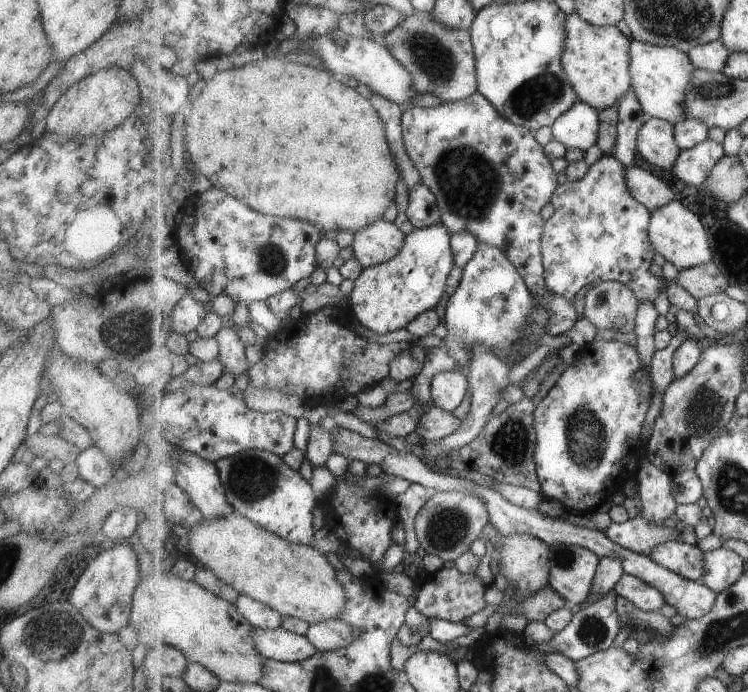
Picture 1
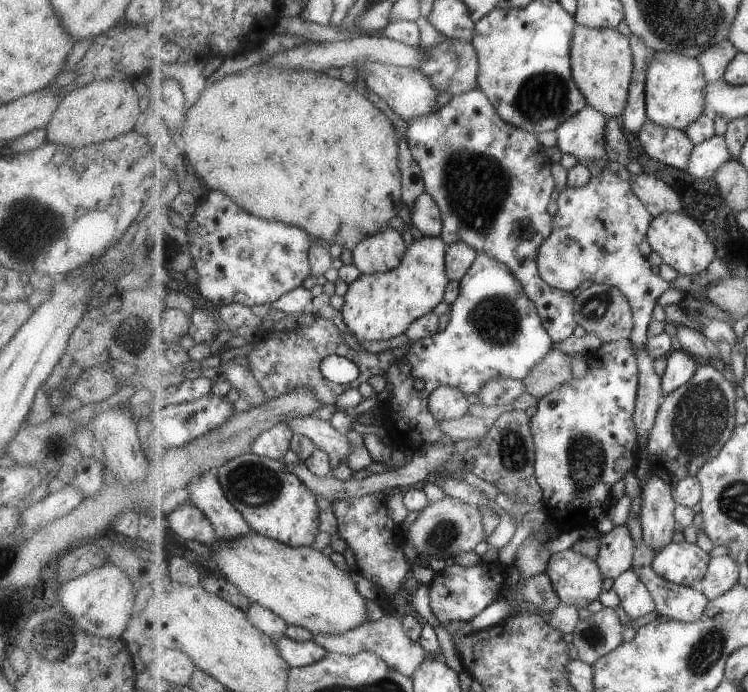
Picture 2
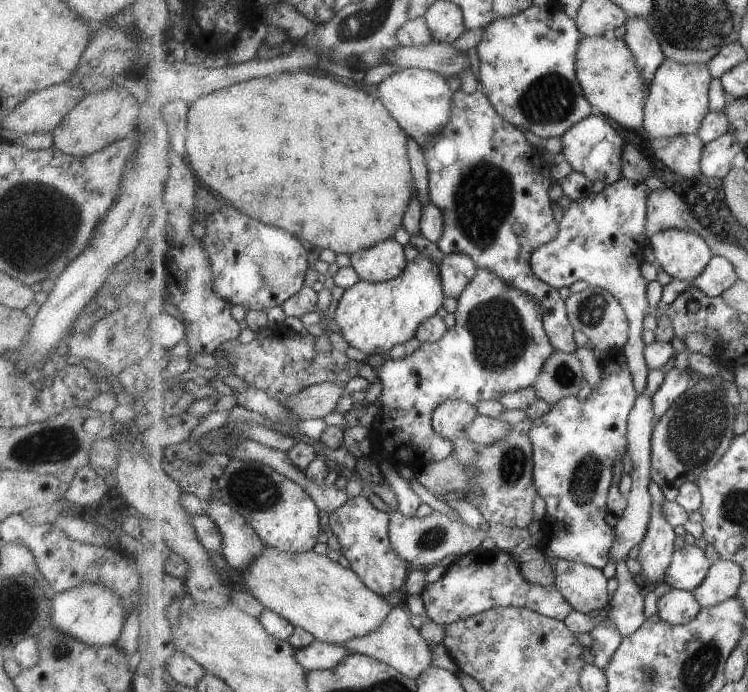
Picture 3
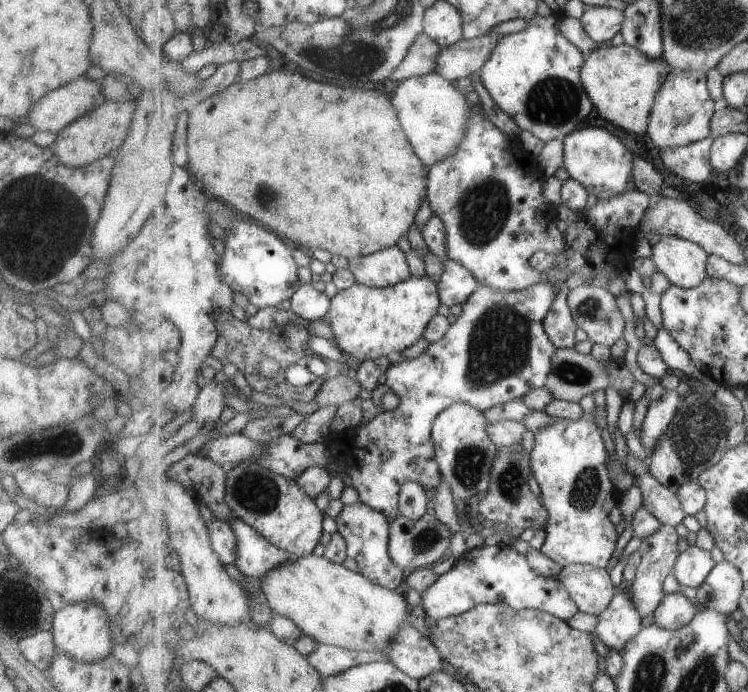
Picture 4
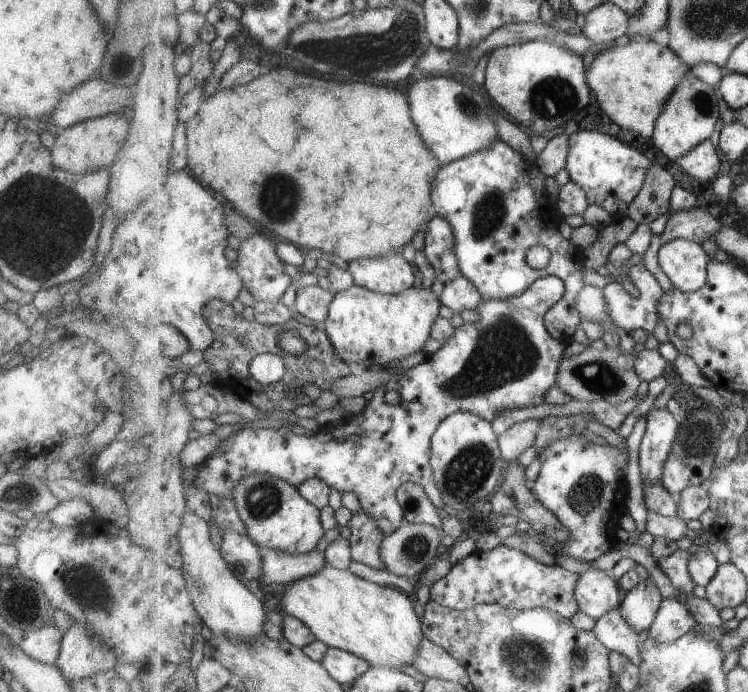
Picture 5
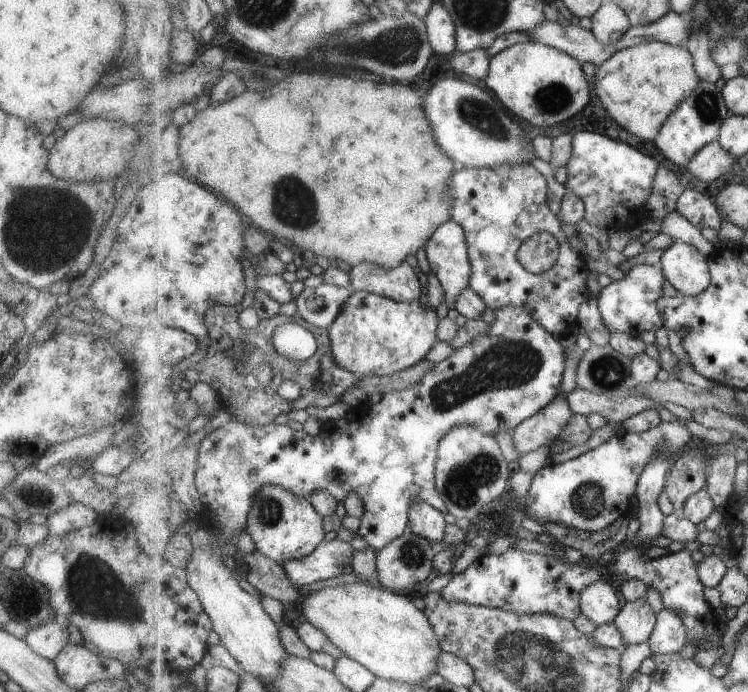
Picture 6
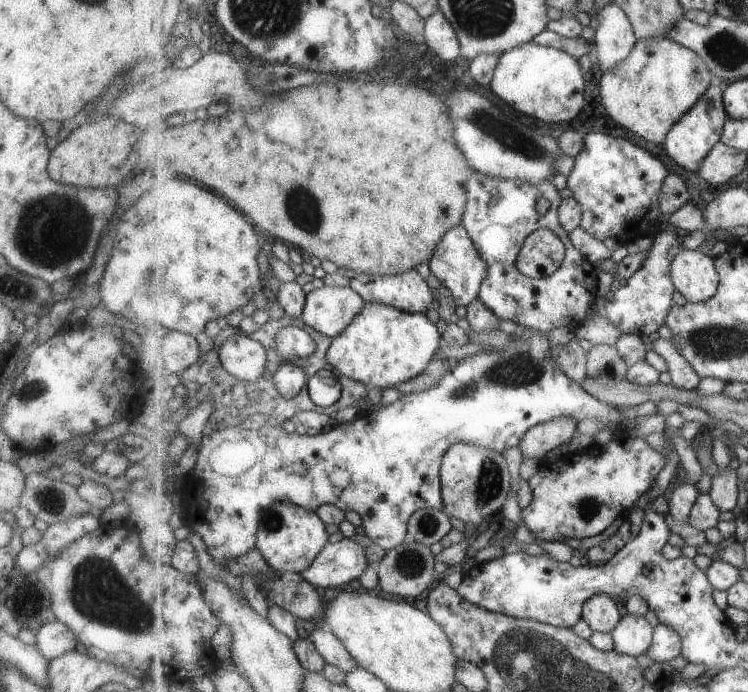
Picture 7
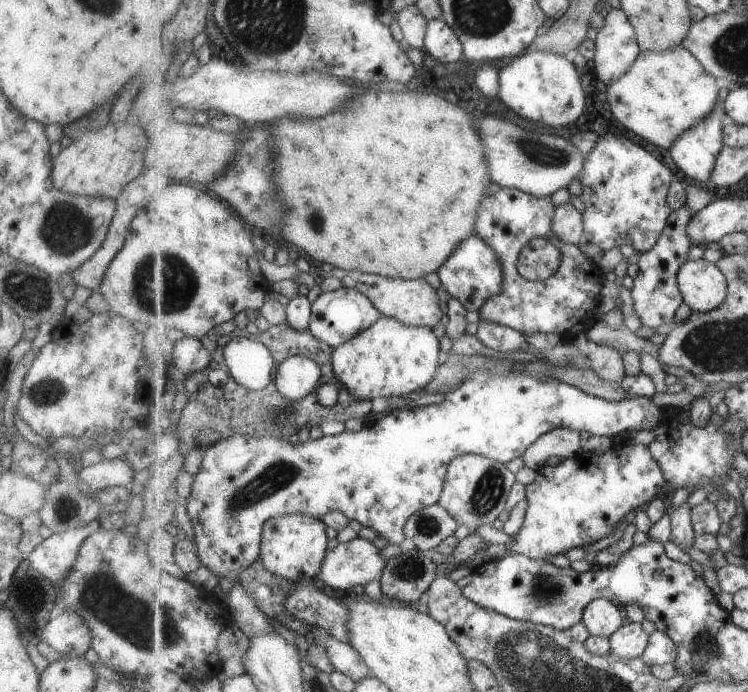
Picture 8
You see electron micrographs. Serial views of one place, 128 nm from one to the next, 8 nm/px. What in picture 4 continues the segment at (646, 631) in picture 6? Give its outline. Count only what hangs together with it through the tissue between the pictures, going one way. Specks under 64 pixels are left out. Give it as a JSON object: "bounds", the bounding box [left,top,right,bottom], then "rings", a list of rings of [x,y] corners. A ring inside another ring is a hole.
{"bounds":[632,525,681,617],"rings":[[[663,525],[654,534],[646,537],[639,548],[641,554],[641,562],[638,564],[636,579],[632,584],[632,595],[641,616],[646,617],[648,614],[655,614],[657,607],[661,604],[663,593],[663,582],[667,580],[667,576],[672,574],[674,566],[681,550],[679,550],[679,534],[674,526]]]}

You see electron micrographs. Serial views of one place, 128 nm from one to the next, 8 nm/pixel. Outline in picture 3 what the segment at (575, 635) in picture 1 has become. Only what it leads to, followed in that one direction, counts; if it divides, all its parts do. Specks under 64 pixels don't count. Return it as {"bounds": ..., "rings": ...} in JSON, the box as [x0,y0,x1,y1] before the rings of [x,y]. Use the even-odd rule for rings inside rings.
{"bounds":[590,617,624,669],"rings":[[[609,617],[601,620],[590,632],[590,636],[594,641],[591,647],[594,664],[602,669],[607,668],[611,664],[615,654],[617,654],[624,636],[621,636],[617,624]]]}

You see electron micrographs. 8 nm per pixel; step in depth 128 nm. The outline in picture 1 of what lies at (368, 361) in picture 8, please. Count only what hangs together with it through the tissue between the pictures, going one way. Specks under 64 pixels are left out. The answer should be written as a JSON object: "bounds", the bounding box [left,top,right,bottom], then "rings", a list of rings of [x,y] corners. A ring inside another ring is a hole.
{"bounds":[349,223,456,334],"rings":[[[443,223],[414,228],[406,236],[403,250],[395,258],[364,269],[349,295],[349,310],[358,322],[375,334],[387,334],[406,328],[420,314],[436,308],[456,265],[452,235]]]}

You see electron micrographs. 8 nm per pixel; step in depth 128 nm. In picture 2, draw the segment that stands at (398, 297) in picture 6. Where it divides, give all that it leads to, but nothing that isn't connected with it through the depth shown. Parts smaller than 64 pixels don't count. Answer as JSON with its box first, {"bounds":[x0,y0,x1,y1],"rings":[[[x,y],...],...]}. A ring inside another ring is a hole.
{"bounds":[352,228,407,274],"rings":[[[389,228],[369,236],[352,252],[353,262],[365,274],[379,274],[396,269],[407,252],[399,230]]]}

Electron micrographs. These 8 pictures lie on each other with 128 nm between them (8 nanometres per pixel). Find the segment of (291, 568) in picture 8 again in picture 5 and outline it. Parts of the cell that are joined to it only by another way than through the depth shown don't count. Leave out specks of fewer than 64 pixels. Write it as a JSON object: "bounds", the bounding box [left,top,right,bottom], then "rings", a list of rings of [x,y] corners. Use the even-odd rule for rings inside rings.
{"bounds":[233,474,325,554],"rings":[[[251,474],[237,482],[233,500],[245,522],[248,535],[261,548],[281,550],[291,554],[307,554],[316,550],[325,530],[321,524],[321,512],[305,498],[298,486],[289,484],[270,474]]]}

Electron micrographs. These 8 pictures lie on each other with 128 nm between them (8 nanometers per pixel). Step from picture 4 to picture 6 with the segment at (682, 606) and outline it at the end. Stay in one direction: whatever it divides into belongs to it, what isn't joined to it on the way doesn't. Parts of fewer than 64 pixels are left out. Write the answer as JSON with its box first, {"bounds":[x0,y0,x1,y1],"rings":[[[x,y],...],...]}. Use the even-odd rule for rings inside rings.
{"bounds":[649,607,688,654],"rings":[[[663,607],[656,618],[649,646],[652,654],[677,654],[688,642],[687,628],[675,610]]]}

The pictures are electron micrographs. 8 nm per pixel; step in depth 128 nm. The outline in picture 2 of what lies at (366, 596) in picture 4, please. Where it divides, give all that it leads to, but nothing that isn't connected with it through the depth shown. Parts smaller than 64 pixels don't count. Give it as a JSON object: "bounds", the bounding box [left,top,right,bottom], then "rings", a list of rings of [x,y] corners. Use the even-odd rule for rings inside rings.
{"bounds":[211,529,369,634],"rings":[[[251,529],[249,534],[245,534],[245,538],[237,538],[237,542],[215,542],[211,559],[220,569],[222,576],[238,586],[249,600],[280,614],[291,626],[306,628],[313,634],[347,634],[349,630],[355,630],[369,622],[369,602],[359,594],[351,574],[347,570],[337,568],[329,555],[325,556],[321,549],[293,548]]]}

